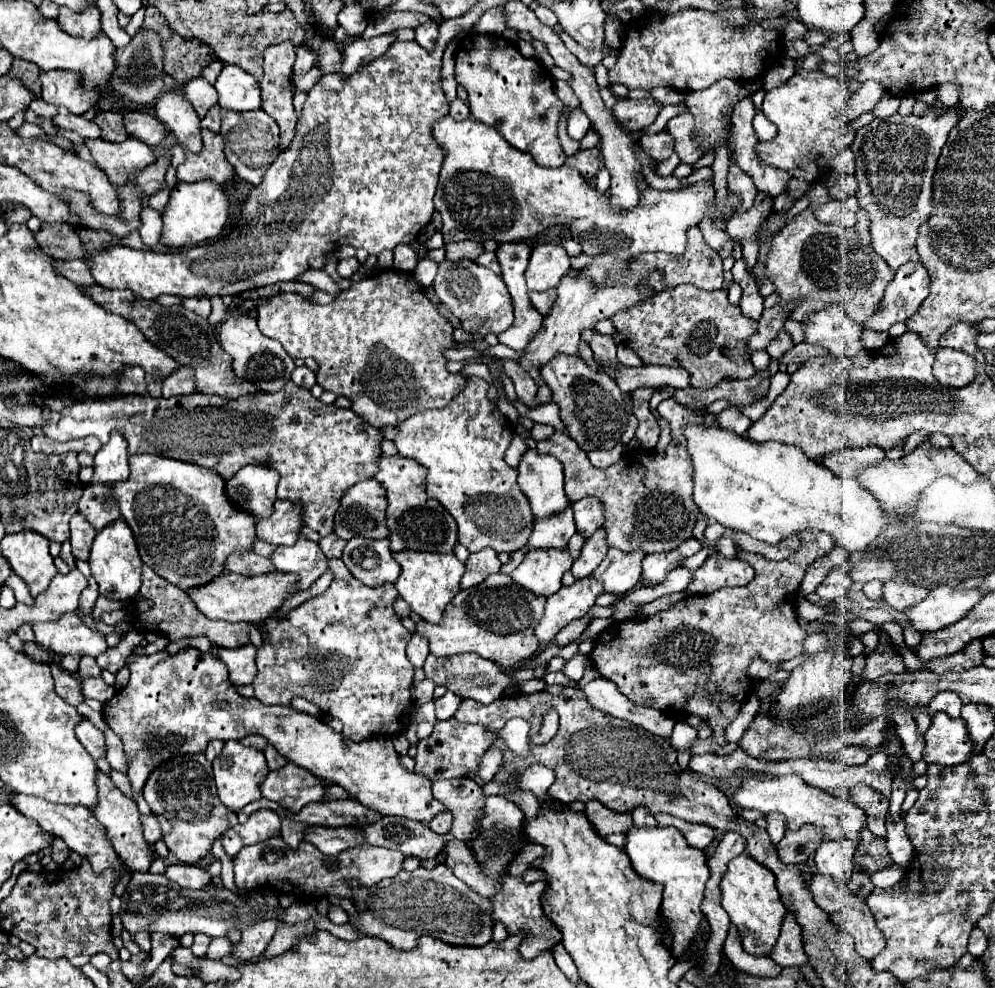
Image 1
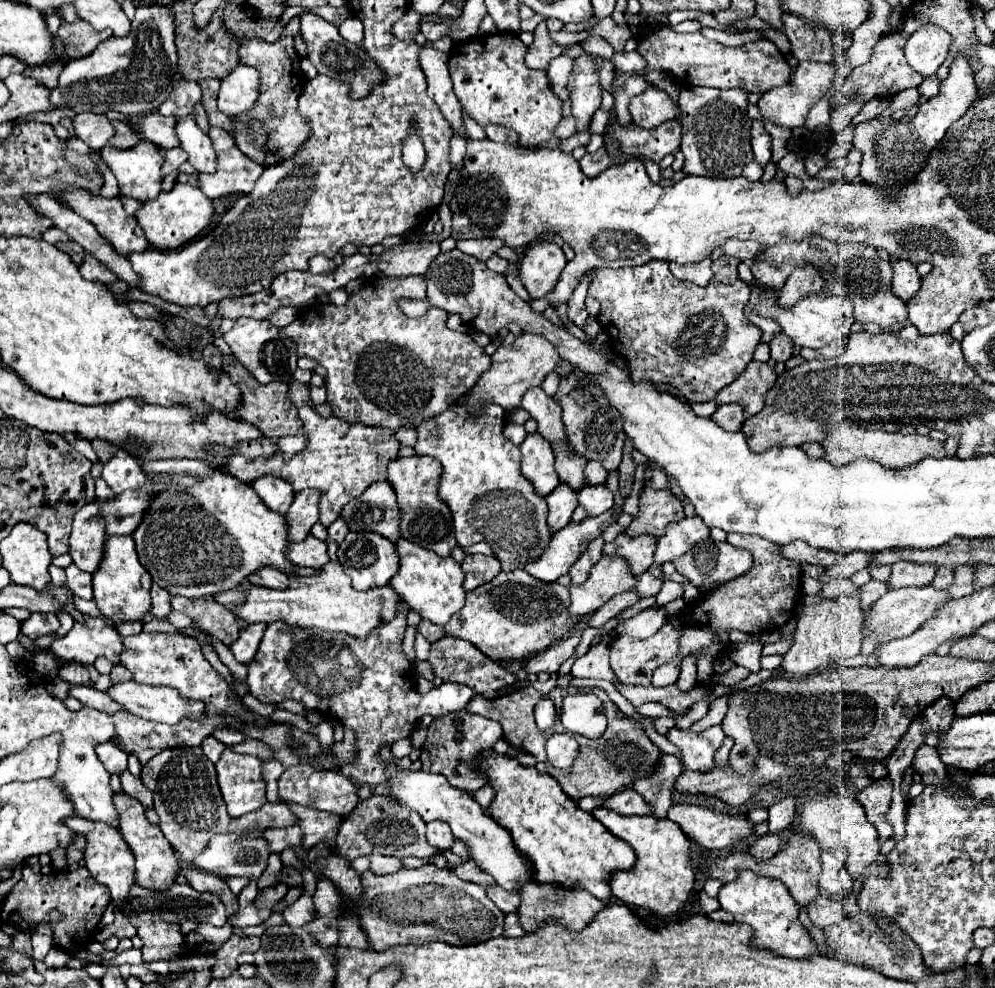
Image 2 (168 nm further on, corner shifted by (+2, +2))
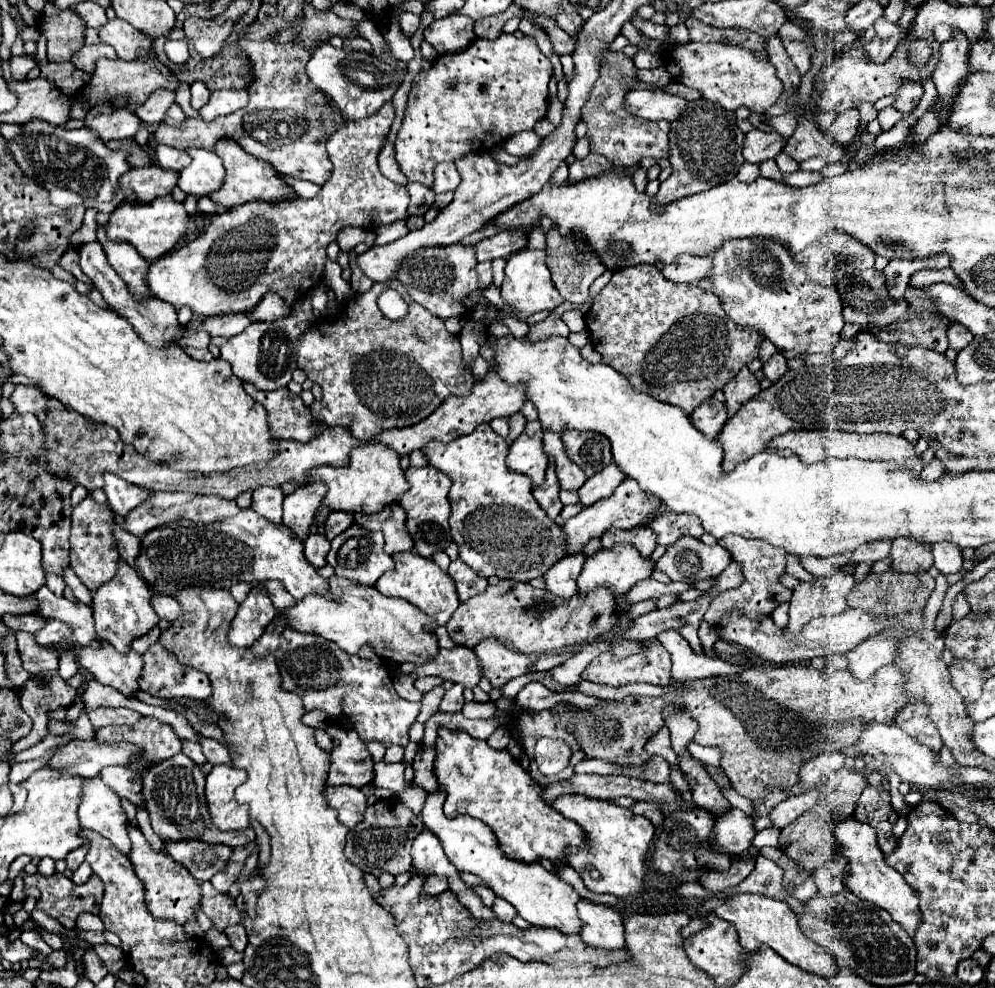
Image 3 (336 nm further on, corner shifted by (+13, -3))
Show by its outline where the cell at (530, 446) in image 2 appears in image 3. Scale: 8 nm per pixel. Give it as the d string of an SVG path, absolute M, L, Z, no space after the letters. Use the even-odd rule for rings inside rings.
M527 421L519 439L515 439L509 447L507 467L517 473L525 473L533 479L533 485L541 485L545 481L547 469L547 453L543 453L543 431L539 421Z

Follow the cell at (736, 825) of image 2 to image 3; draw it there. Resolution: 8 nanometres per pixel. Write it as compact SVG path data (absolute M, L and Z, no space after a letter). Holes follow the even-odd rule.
M731 809L725 817L717 819L713 843L727 855L739 855L751 847L755 833L755 819L739 809Z

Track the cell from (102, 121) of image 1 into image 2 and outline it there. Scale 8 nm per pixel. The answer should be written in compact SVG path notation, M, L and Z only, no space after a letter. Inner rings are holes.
M112 120L112 124L114 124L114 130L116 130L116 136L110 138L110 144L112 144L112 146L114 146L114 142L116 142L118 138L120 138L118 148L132 148L132 146L138 144L138 140L142 140L142 138L136 134L136 130L130 128L130 124L126 124L126 122L122 122L122 120Z

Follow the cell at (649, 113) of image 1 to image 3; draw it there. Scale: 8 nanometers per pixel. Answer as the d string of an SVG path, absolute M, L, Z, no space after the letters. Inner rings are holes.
M631 91L627 93L627 101L625 107L629 113L639 115L647 121L675 121L675 117L679 117L679 113L683 113L683 109L687 107L687 99L667 93L667 91Z

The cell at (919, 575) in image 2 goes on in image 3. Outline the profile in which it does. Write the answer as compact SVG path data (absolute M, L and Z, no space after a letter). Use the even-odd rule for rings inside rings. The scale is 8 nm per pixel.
M893 541L891 547L891 569L905 573L905 575L917 575L919 569L927 571L933 565L931 545L913 545L913 541Z

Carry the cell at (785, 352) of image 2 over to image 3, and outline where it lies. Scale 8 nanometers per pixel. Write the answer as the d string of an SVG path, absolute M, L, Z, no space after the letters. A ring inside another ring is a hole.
M777 353L763 365L763 373L771 383L779 381L779 377L783 377L783 373L787 373L787 359L781 353Z

